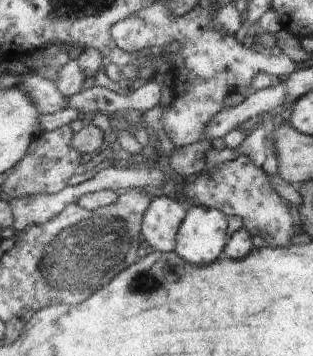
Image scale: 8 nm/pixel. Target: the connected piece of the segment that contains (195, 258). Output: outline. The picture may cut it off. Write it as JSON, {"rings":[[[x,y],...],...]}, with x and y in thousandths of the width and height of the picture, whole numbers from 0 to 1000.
{"rings":[[[617,576],[569,652],[556,708],[617,744],[658,747],[716,722],[741,663],[728,657],[725,601]]]}

